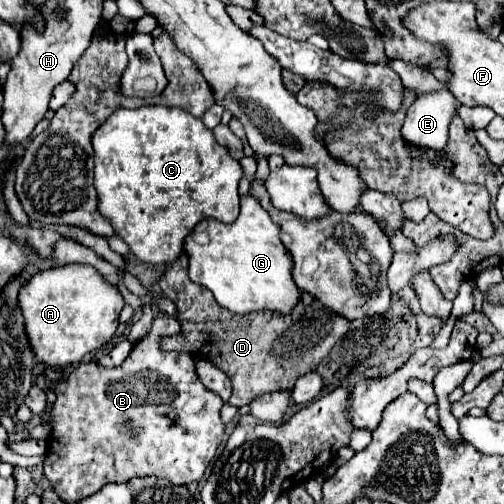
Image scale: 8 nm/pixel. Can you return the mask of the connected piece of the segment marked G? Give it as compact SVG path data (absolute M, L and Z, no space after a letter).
M242 196L240 198L240 216L232 224L222 224L214 218L206 218L198 222L198 226L184 238L184 252L188 254L190 260L190 280L208 288L216 302L230 312L236 314L248 314L256 310L276 310L280 314L288 314L294 304L300 298L298 286L292 280L292 256L290 252L282 246L278 238L280 228L270 220L268 212L260 206L260 202L254 196Z

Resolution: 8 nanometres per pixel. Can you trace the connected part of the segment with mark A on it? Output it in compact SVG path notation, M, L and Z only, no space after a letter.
M66 264L36 272L20 290L18 302L36 360L52 368L78 364L86 354L110 342L124 308L120 290L86 264Z

